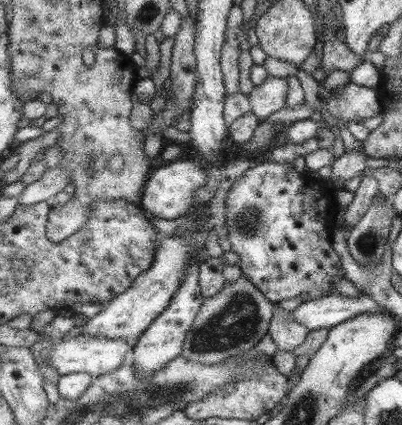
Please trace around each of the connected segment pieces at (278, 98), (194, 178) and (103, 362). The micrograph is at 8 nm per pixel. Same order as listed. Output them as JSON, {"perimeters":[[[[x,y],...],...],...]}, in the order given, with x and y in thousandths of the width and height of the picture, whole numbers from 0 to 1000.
{"perimeters":[[[[667,176],[657,195],[634,202],[632,214],[617,226],[627,261],[647,287],[657,287],[664,273],[711,252],[711,228],[716,228],[716,193],[682,176]]],[[[433,379],[391,393],[368,419],[356,442],[356,464],[348,468],[353,494],[371,508],[393,508],[408,518],[433,518],[468,504],[485,468],[485,447],[515,431],[512,400],[473,379]]],[[[199,788],[154,807],[134,802],[132,821],[109,828],[122,842],[122,854],[129,854],[154,885],[216,875],[234,889],[249,889],[303,866],[308,838],[326,819],[333,814],[308,798]]]]}

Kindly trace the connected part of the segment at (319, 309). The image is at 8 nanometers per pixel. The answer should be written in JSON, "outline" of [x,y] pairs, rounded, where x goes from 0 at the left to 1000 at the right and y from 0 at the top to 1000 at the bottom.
{"outline":[[[841,689],[816,692],[801,704],[776,704],[746,715],[726,732],[729,753],[751,760],[769,779],[796,772],[826,772],[863,748],[900,736],[935,739],[955,734],[953,720],[940,722],[920,696],[900,692],[876,701]]]}

